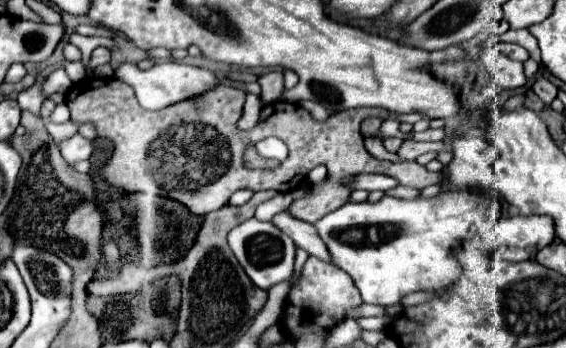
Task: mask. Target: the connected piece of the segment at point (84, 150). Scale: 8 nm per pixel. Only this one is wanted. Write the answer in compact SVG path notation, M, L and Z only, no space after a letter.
M87 141L87 145L61 145L61 155L69 165L81 159L89 159L91 153L93 153L91 141Z

